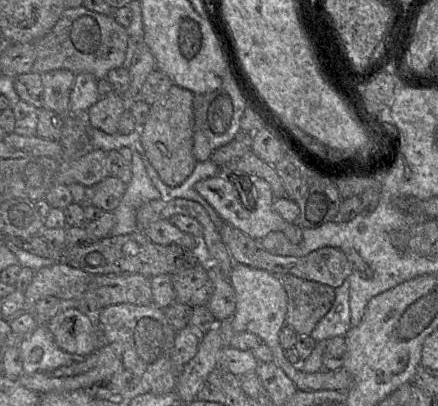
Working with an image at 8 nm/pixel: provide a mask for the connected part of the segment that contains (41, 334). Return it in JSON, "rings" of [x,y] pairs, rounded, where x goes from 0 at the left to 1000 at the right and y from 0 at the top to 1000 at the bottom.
{"rings":[[[87,800],[48,835],[41,860],[50,882],[50,919],[116,914],[160,897],[169,877],[137,860],[105,800]]]}

